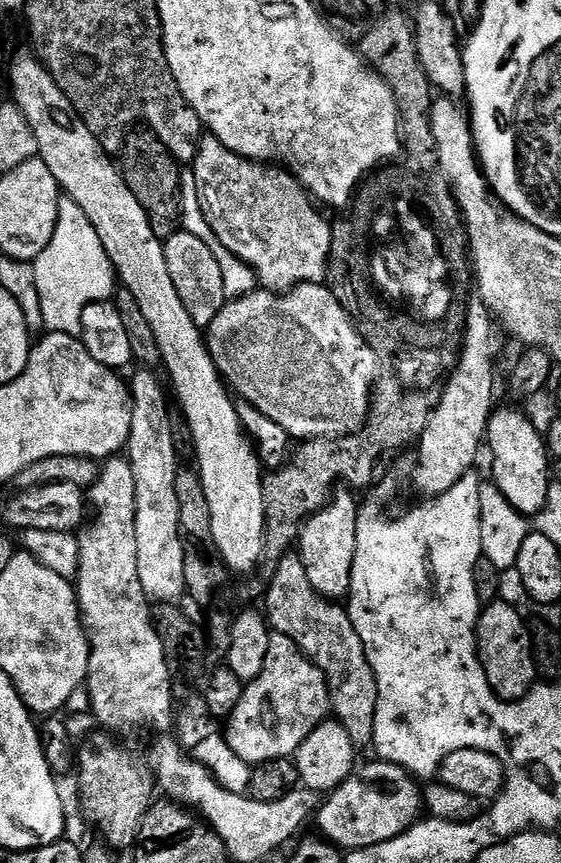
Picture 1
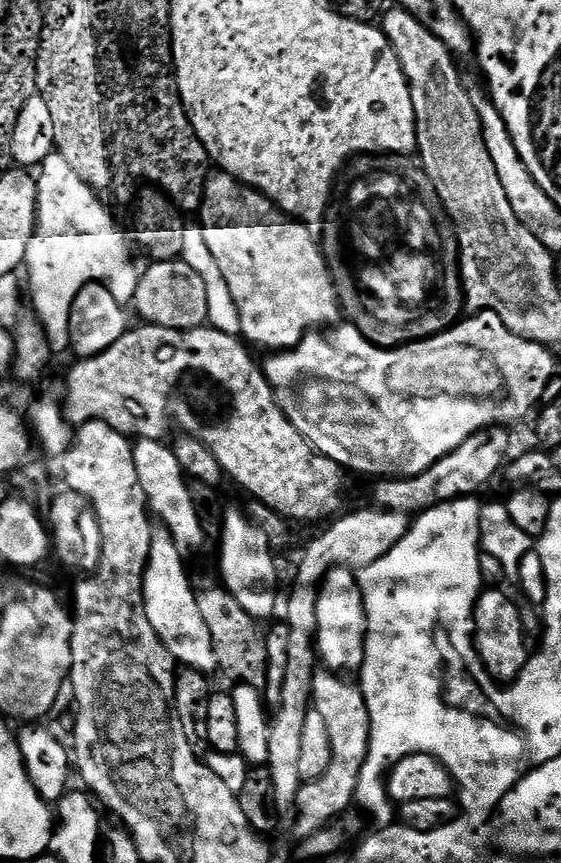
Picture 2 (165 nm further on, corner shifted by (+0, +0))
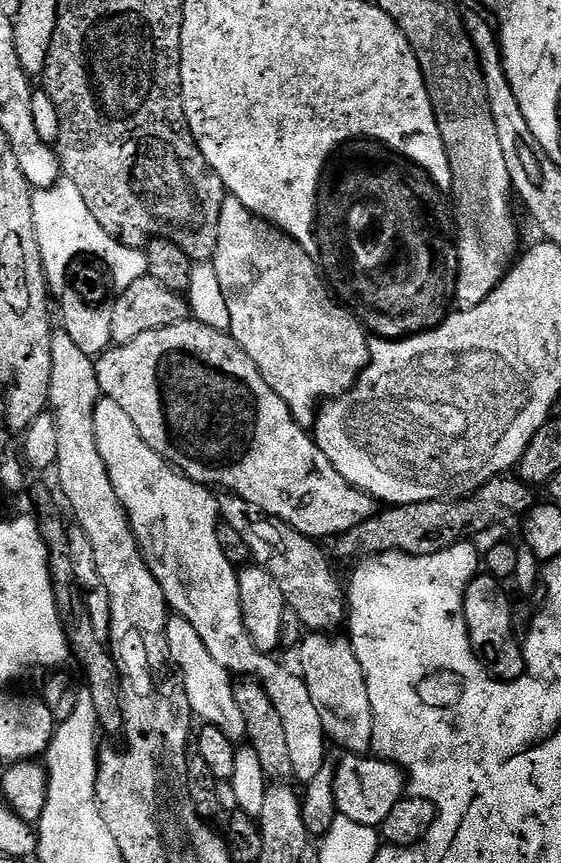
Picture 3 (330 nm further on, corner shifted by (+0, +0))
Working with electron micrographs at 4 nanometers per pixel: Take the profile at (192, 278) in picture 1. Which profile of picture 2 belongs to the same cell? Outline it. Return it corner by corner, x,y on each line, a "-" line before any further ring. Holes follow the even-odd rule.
184,259
158,260
143,269
134,301
134,309
144,324
157,324
189,332
191,328
202,328
208,324
209,303
206,300
206,282
198,270

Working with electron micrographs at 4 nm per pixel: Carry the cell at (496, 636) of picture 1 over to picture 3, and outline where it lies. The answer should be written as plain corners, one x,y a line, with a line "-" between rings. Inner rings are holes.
478,574
464,591
464,621
477,660
497,680
517,680
525,670
521,637
512,625
513,601
504,593
505,585
487,574

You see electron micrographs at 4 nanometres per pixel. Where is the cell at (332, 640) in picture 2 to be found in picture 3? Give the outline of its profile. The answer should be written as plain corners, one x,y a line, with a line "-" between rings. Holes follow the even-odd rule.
313,633
305,635
300,641
298,655
300,655
299,675
306,682
306,690
310,690
310,698
314,698
314,707
318,710
318,718
322,718
325,737
332,740
338,747
344,748
348,754
368,754
373,751
372,735
374,734
374,714
370,710
368,697
368,679
364,676
362,666
352,648
351,639
336,636
340,634

